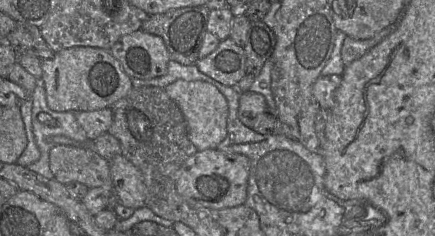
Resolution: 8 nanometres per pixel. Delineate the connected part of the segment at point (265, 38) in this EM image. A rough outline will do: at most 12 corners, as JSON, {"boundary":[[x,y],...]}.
{"boundary":[[250,20],[246,73],[257,76],[276,37],[263,20]]}

